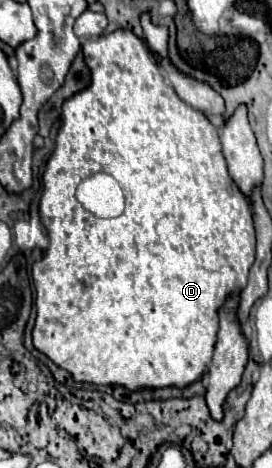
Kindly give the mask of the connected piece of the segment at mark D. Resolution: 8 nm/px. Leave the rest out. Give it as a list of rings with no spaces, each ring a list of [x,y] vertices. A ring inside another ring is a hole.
[[[116,29],[114,33],[90,37],[82,43],[84,63],[90,69],[90,85],[72,95],[62,105],[62,127],[56,135],[56,149],[50,155],[42,183],[42,199],[40,199],[40,221],[44,223],[50,239],[50,247],[46,249],[44,257],[32,265],[32,281],[36,287],[36,325],[32,331],[34,347],[48,355],[58,367],[66,369],[76,381],[96,383],[96,385],[122,385],[126,389],[158,389],[158,387],[186,387],[194,383],[200,375],[206,373],[218,333],[218,309],[226,301],[230,293],[240,293],[246,285],[248,271],[254,261],[256,251],[256,237],[254,237],[254,223],[252,211],[248,205],[246,195],[238,189],[234,179],[228,175],[226,159],[222,155],[222,145],[218,139],[216,127],[208,121],[204,113],[192,109],[184,103],[176,91],[164,81],[160,65],[150,57],[148,45],[134,35],[130,29]],[[94,173],[110,173],[124,189],[126,195],[126,209],[120,217],[114,219],[100,219],[88,213],[74,197],[76,187],[80,181]]]

